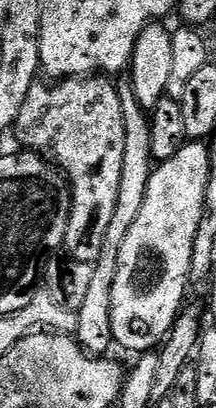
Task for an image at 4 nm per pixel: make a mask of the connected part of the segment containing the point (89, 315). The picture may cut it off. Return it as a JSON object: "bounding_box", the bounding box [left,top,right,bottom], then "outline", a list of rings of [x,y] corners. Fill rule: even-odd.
{"bounding_box":[74,81,154,357],"outline":[[[128,81],[119,82],[117,88],[124,113],[124,169],[120,173],[120,193],[116,211],[112,213],[112,221],[108,224],[108,233],[104,233],[104,249],[100,249],[100,257],[93,264],[91,286],[87,290],[81,309],[77,312],[77,327],[74,332],[83,350],[94,357],[105,356],[114,343],[111,333],[111,291],[112,283],[115,281],[116,265],[119,263],[120,245],[124,245],[124,237],[128,237],[128,229],[132,229],[132,221],[136,221],[140,205],[144,205],[152,170],[150,150],[154,138],[150,132],[150,116],[136,101],[136,95]]]}

